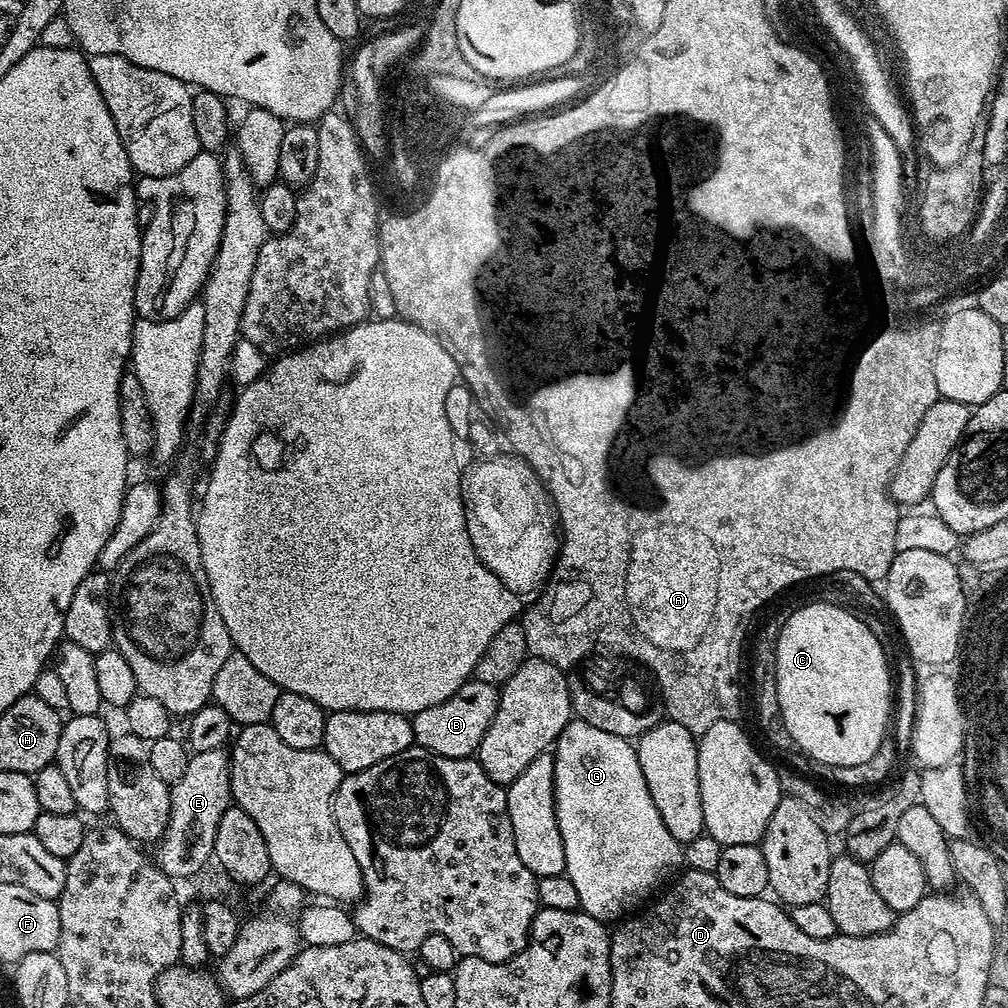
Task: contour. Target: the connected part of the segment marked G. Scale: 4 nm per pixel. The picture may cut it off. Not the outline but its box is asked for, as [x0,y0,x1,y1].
[554,718,682,922]

